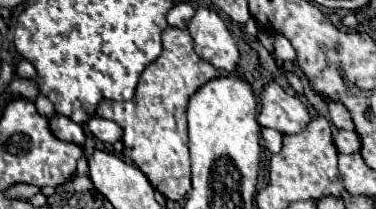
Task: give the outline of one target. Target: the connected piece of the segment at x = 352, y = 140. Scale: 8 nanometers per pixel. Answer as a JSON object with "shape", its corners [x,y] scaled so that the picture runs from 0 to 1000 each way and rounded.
{"shape":[[[894,622],[894,699],[910,737],[936,737],[957,718],[957,651],[926,622]]]}

